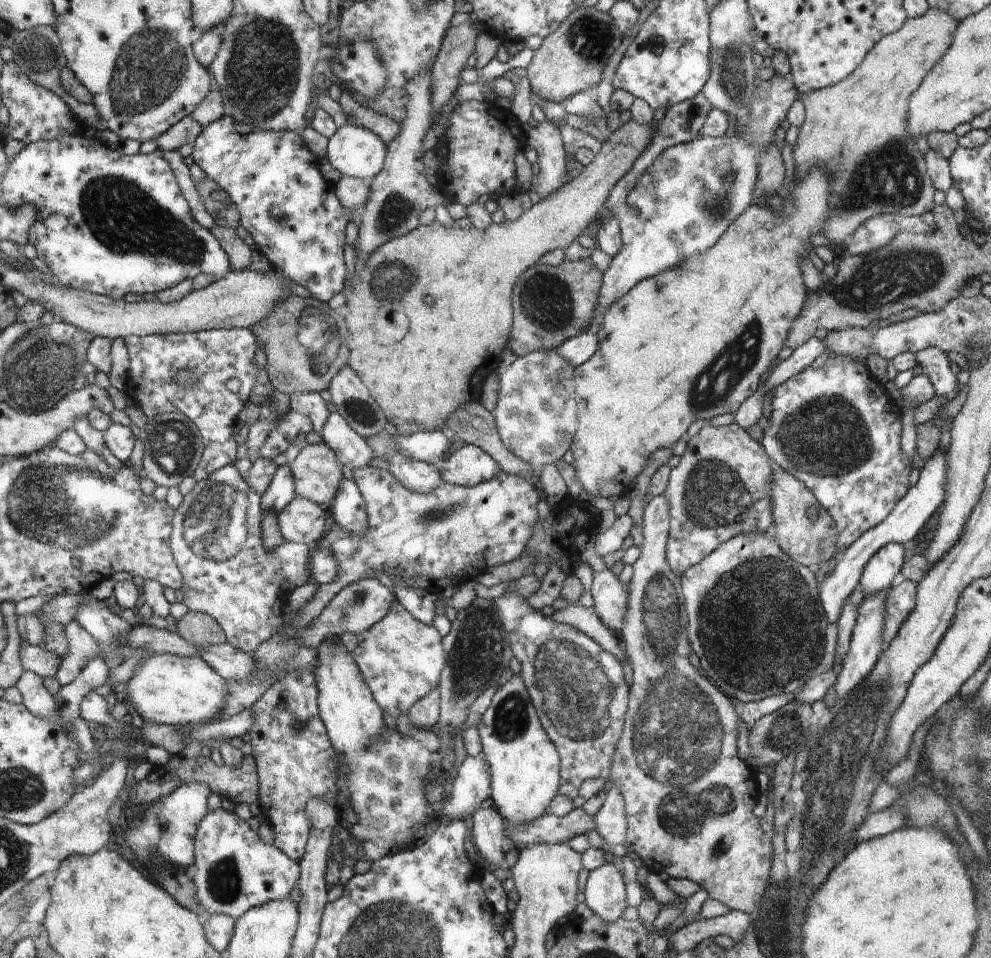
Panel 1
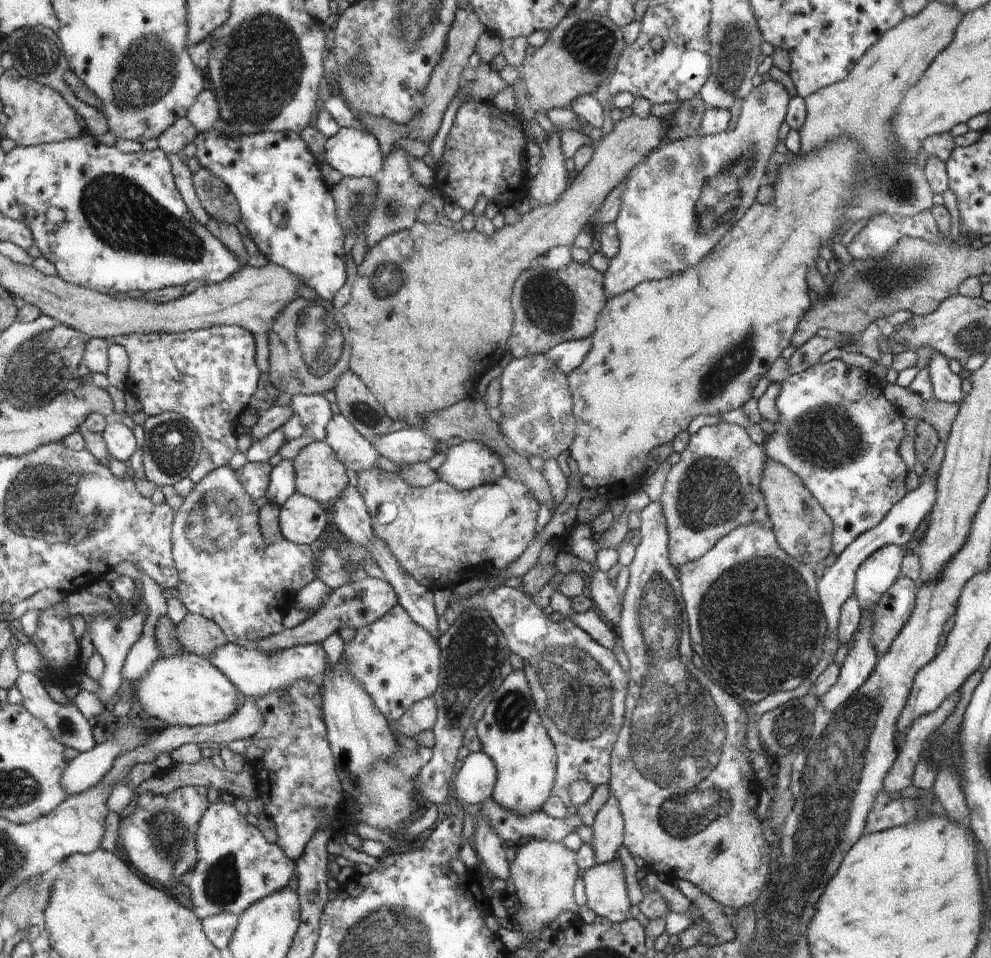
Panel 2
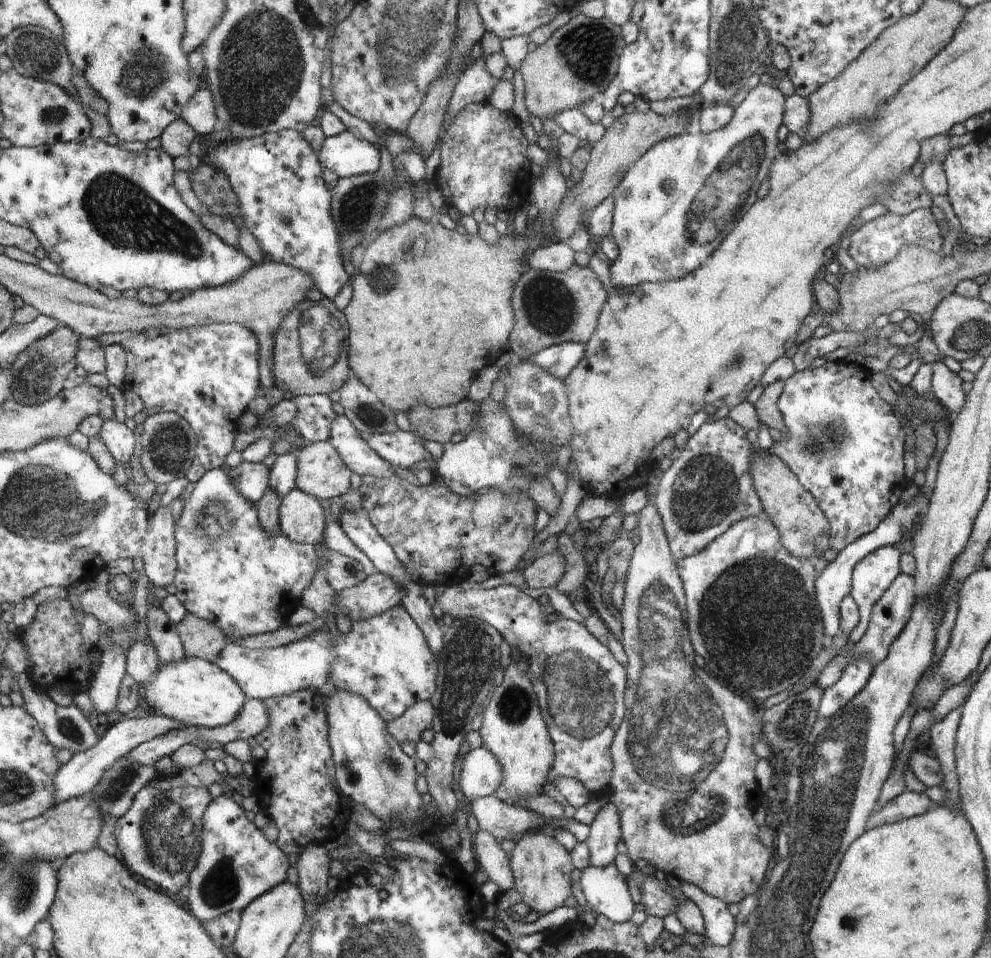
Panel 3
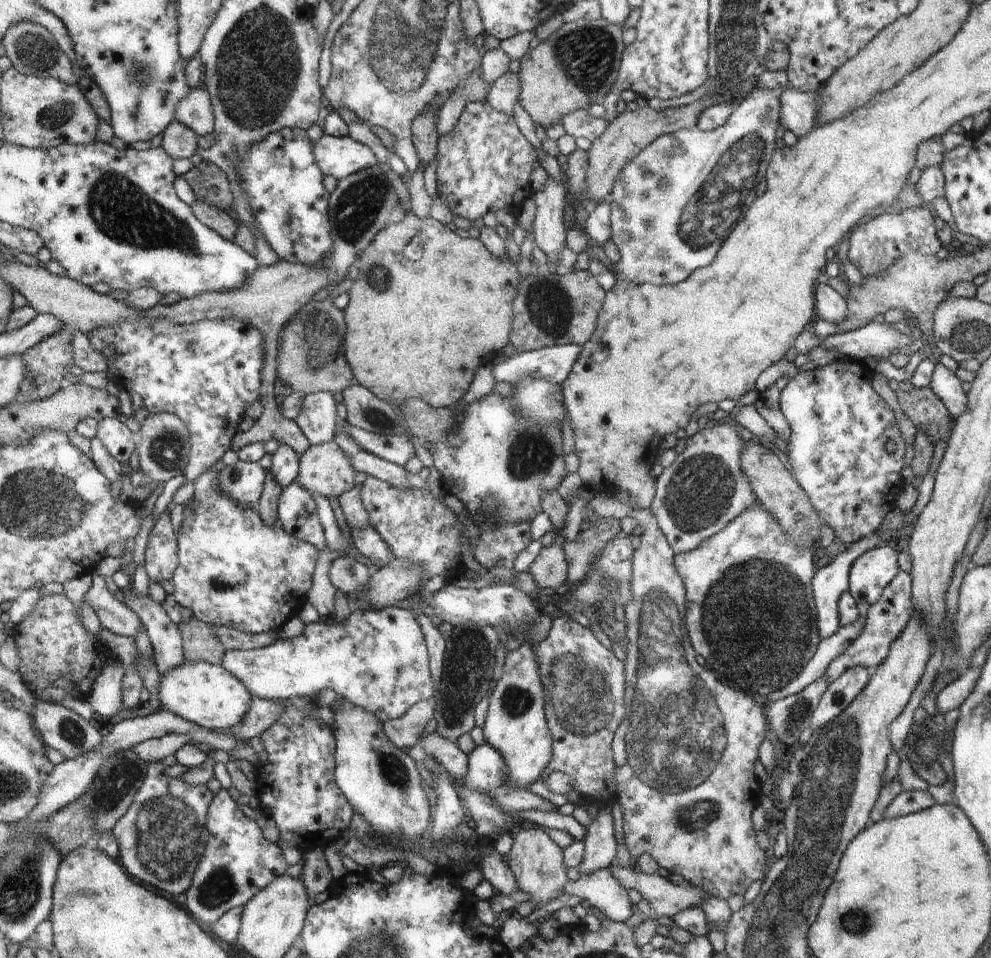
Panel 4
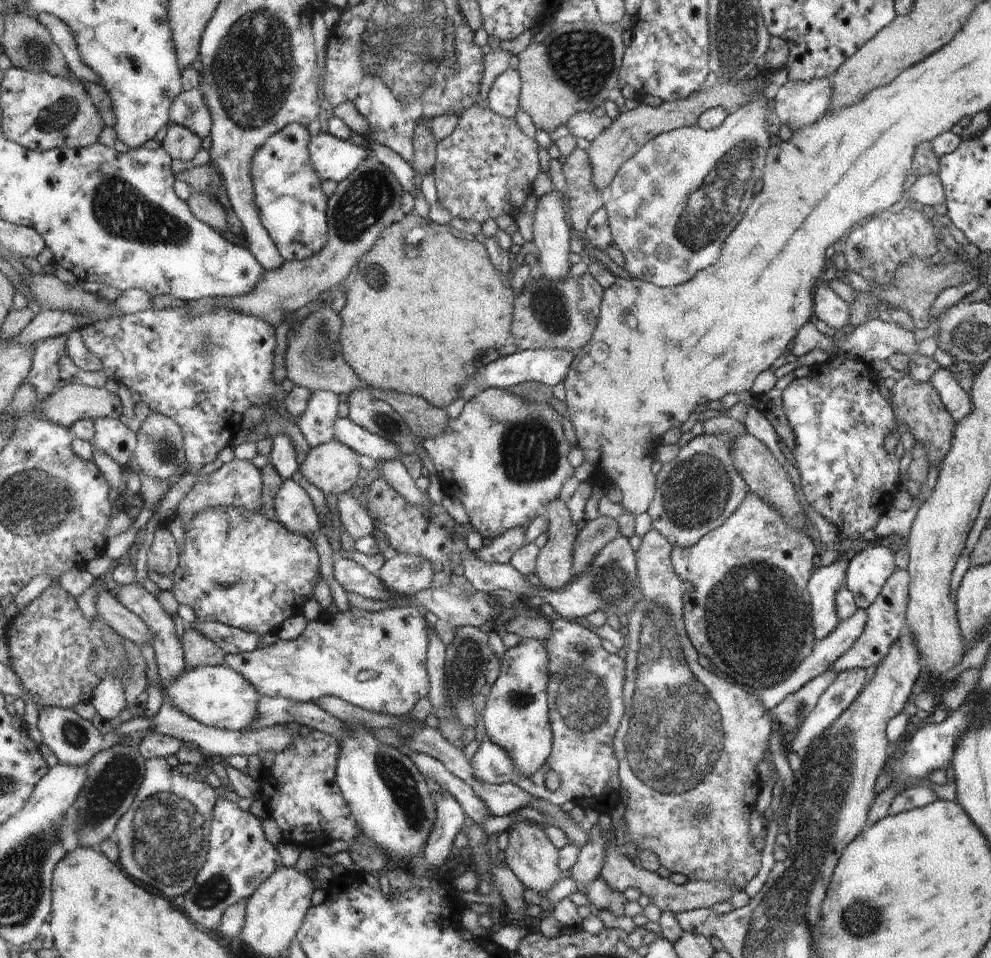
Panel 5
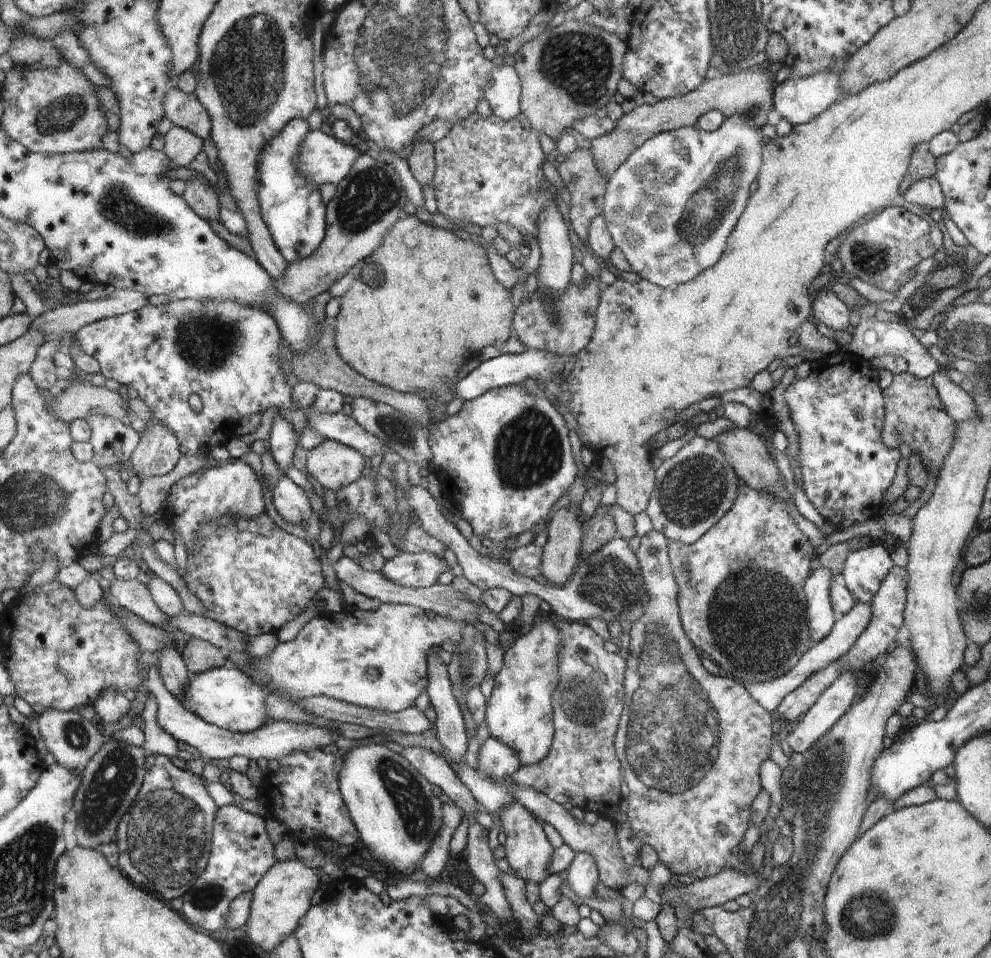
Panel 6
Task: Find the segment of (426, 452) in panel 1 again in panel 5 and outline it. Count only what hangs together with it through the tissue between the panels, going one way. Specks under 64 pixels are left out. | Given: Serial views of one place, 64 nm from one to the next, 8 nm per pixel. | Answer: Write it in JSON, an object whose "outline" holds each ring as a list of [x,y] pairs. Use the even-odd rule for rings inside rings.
{"outline":[[[338,417],[328,435],[341,441],[360,455],[368,455],[375,459],[387,461],[400,460],[401,448],[386,437],[371,433],[368,429],[354,424],[348,417]]]}

